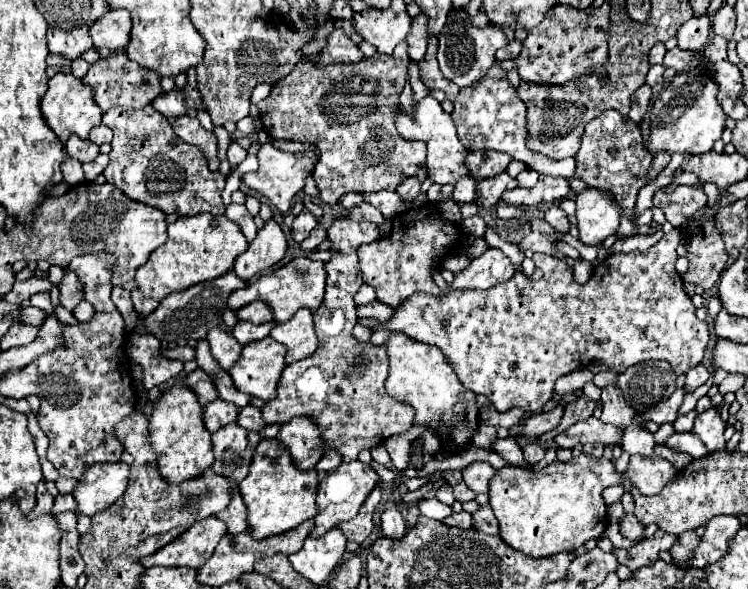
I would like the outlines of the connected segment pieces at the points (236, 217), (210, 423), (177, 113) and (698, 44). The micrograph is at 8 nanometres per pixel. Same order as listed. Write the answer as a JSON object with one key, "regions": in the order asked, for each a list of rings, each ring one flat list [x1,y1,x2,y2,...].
{"regions":[[[231,203,231,205,227,205,227,213,225,213,225,215,241,227,243,235,245,235,249,241,255,239,255,235,257,235,257,227,255,227,255,223,253,223,253,215,247,211,245,205]],[[215,399,213,403,205,405,203,421,205,421,205,427,209,429,209,433,215,433,215,431,219,431,219,427,225,427,225,425,237,421,237,415,239,415,237,405,229,403,229,401]],[[173,87,167,95,159,95,153,101,153,107,165,117,183,117,183,115,187,115,185,91,179,87]],[[693,15,679,31,677,31,677,45,681,49,701,51,709,43,711,21,707,15]]]}

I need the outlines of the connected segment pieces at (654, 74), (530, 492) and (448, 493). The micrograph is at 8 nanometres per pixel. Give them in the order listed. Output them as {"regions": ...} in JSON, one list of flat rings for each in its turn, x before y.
{"regions":[[[651,65,647,73,647,83,653,89,653,95,659,95,661,89,665,87,665,77,663,77,663,65]],[[581,453,571,461,553,461,543,469,525,469,525,467,503,467,489,481,489,505,495,511,495,517,501,527,501,539,513,549,531,555,531,557,549,557,561,551,573,553,579,545,585,545,589,539,597,539,607,529,607,505,603,501,603,489,617,485,615,467,609,459,595,459]],[[449,483,441,485,441,487,435,491,435,497,437,497,441,503,445,503,445,505,453,505,453,503,455,503,453,489,451,489,451,485,449,485]]]}

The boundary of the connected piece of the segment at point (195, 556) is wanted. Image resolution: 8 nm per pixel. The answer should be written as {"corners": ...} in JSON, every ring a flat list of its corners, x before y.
{"corners":[[209,517,205,521,197,521,179,539,155,551,155,555,145,557,143,563,145,567,163,565,163,567,199,569,209,559,209,555,213,555,217,543,225,535,227,535,227,525,221,519]]}

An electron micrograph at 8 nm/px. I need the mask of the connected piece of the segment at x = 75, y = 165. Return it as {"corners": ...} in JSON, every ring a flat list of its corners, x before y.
{"corners":[[67,159,67,161,61,165,61,171,63,171,65,183,69,183,71,187,75,187,77,183,83,183,83,181,85,181,83,165,81,165,77,159]]}

